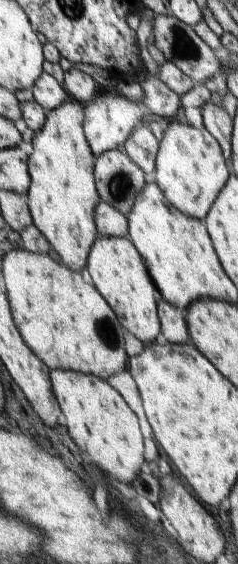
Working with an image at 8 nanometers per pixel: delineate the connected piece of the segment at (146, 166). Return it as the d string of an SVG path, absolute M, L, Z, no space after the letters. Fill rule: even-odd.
M138 124L123 147L128 158L138 165L147 180L153 181L156 174L155 159L157 158L159 143L152 131L144 128L142 124Z

